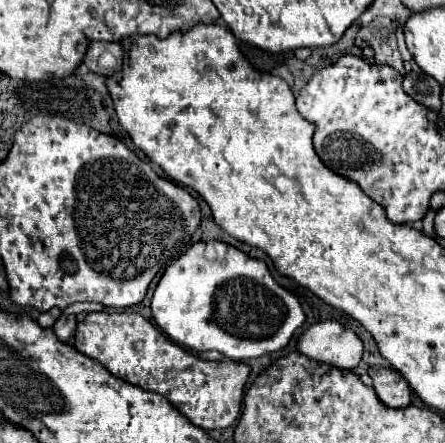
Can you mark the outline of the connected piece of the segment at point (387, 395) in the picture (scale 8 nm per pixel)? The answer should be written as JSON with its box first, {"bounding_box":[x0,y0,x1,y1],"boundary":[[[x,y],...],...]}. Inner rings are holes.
{"bounding_box":[371,368,411,408],"boundary":[[[371,368],[373,388],[383,404],[389,408],[405,408],[411,404],[411,388],[405,378],[393,368]]]}

